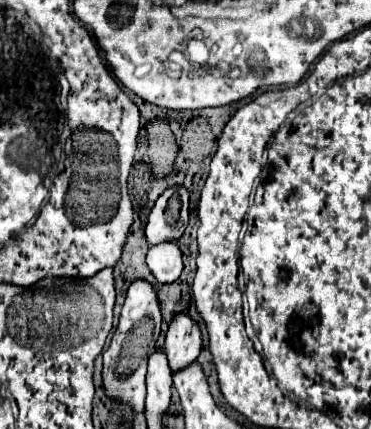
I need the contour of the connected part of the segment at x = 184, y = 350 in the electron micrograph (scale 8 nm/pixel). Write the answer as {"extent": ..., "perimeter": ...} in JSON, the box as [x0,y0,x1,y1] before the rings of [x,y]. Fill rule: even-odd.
{"extent":[165,313,201,373],"perimeter":[[[179,313],[169,323],[169,331],[165,335],[165,353],[171,373],[185,369],[201,353],[201,333],[189,315]]]}

